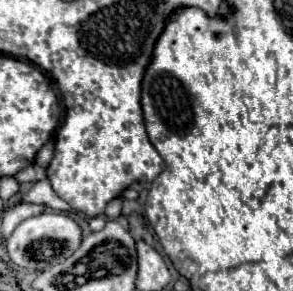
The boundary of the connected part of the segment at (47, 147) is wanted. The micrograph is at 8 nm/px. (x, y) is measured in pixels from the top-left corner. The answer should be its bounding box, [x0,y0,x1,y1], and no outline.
[35,141,53,167]

